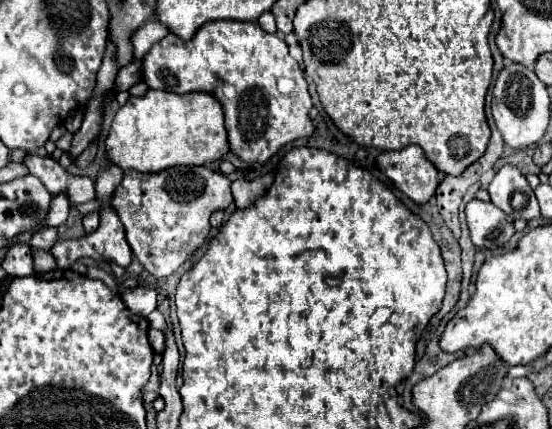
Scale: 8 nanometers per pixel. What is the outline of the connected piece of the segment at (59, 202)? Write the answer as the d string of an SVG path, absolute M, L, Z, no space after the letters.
M62 194L54 196L54 204L50 206L50 216L46 218L46 226L56 228L56 226L60 226L62 222L66 222L66 218L68 218L68 208L70 208L70 204L68 204L68 198L66 198L66 196L62 196Z

